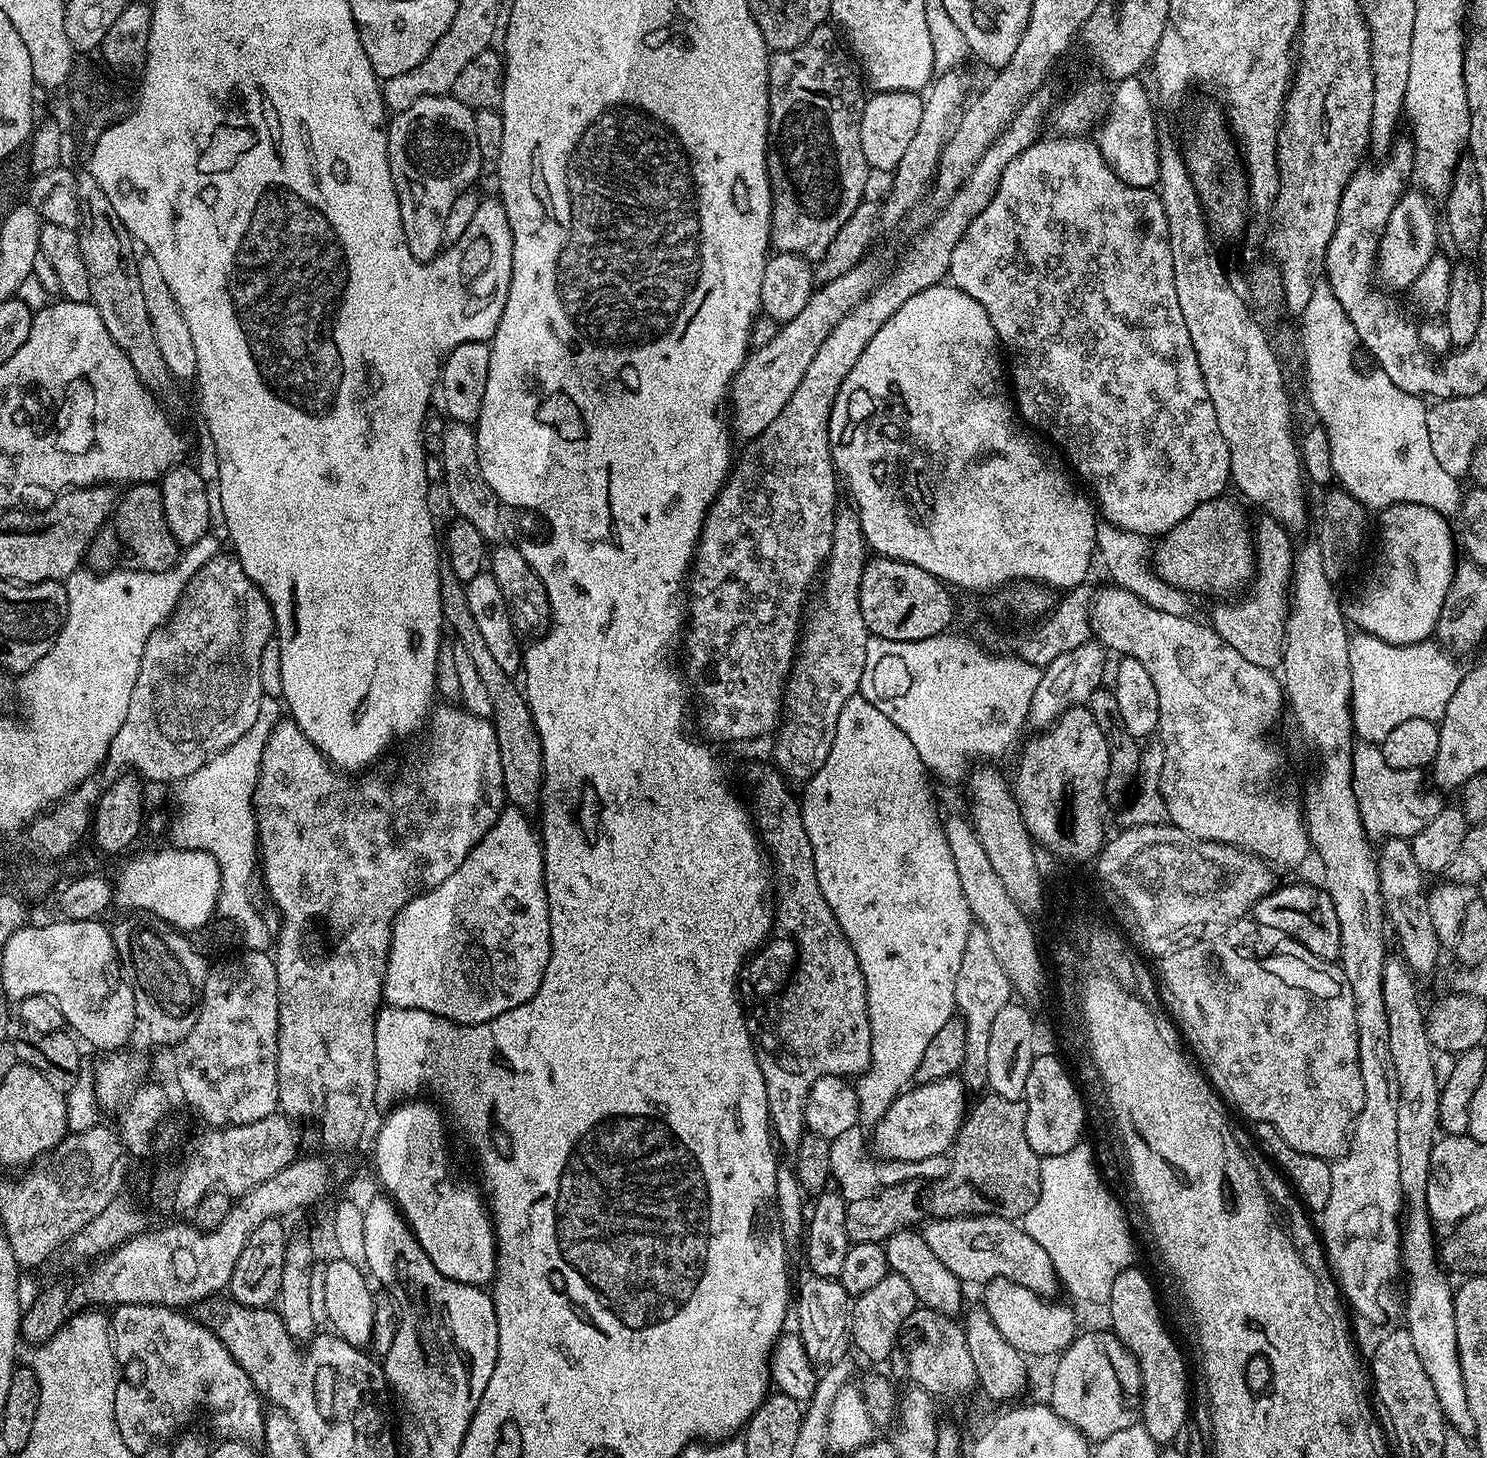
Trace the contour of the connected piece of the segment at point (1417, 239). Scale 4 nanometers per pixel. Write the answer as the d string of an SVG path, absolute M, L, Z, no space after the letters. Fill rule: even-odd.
M1405 191L1395 204L1379 242L1376 278L1390 292L1411 289L1415 280L1426 270L1426 266L1438 252L1436 248L1438 212L1432 209L1433 201L1423 191L1415 191Z

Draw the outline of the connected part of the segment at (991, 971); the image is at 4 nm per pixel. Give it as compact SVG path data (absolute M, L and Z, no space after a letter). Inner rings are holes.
M973 926L970 934L964 937L966 950L962 950L962 966L958 966L958 978L954 982L954 998L956 1012L964 1022L966 1030L966 1052L964 1064L959 1070L964 1087L968 1090L984 1088L988 1083L986 1070L986 1046L990 1044L990 1026L994 1026L994 1018L1002 1006L1013 999L1014 989L1008 980L1006 970L1002 970L1002 962L994 954L990 946L990 938L986 938L986 930Z

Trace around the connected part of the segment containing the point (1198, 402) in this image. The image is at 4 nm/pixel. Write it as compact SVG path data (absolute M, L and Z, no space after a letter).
M1072 134L1061 135L1058 139L1061 140L1047 140L1047 138L1037 140L1036 143L1030 145L1026 150L1022 150L1022 154L1018 154L1018 158L1014 158L1014 162L1010 162L1010 166L1006 166L1006 170L1002 170L1002 178L996 193L990 198L986 208L970 222L968 229L962 234L958 246L954 246L954 254L950 258L950 266L948 267L948 276L955 287L962 289L966 294L970 294L970 298L978 301L986 310L986 314L990 314L990 322L1000 336L1001 345L1003 345L1007 355L1010 357L1010 384L1014 389L1014 404L1018 409L1019 415L1033 429L1039 430L1045 437L1048 435L1049 438L1047 437L1047 439L1057 449L1060 447L1064 451L1065 457L1063 456L1063 459L1067 461L1070 468L1070 463L1072 463L1073 469L1071 468L1071 471L1077 477L1080 475L1092 487L1093 494L1091 493L1091 495L1098 505L1099 515L1103 519L1105 516L1108 519L1105 521L1113 528L1121 528L1123 531L1133 532L1133 534L1140 535L1143 538L1150 538L1149 536L1152 536L1151 538L1159 538L1165 532L1174 530L1174 526L1178 526L1178 522L1185 520L1198 506L1202 506L1206 502L1225 495L1224 487L1229 487L1232 475L1230 470L1230 450L1226 446L1226 438L1222 438L1222 430L1218 430L1218 414L1214 414L1214 402L1210 402L1210 394L1206 394L1206 382L1202 382L1202 370L1198 370L1198 358L1194 354L1194 346L1190 342L1190 334L1186 331L1186 322L1182 318L1182 310L1178 307L1178 293L1174 290L1174 262L1170 258L1166 214L1162 210L1162 202L1159 195L1152 188L1135 188L1126 182L1122 182L1122 178L1118 178L1118 174L1114 174L1112 167L1102 158L1099 146L1091 139L1078 140L1082 138L1077 138Z

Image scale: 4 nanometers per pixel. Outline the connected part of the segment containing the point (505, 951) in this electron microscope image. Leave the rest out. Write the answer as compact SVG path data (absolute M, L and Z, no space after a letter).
M513 806L505 807L501 812L500 817L494 822L494 826L483 836L478 842L478 846L474 846L474 850L470 850L470 854L462 862L462 866L458 866L458 870L454 870L454 874L450 874L450 878L446 878L446 882L442 882L437 888L428 888L421 891L410 903L403 908L396 921L392 924L392 941L388 947L388 965L386 966L386 972L384 974L384 991L382 993L382 1000L385 1005L392 1008L406 1008L409 1010L419 1010L421 1012L432 1012L435 1016L439 1016L446 1020L452 1020L458 1026L478 1026L482 1022L487 1020L496 1020L500 1014L506 1014L507 1012L513 1012L518 1006L527 1004L530 998L536 996L536 991L540 983L544 981L544 975L546 974L546 966L550 962L552 957L552 923L550 922L550 914L548 913L548 895L546 894L546 886L544 885L544 849L542 847L542 841L538 835L537 829L527 820L525 809L517 808Z

